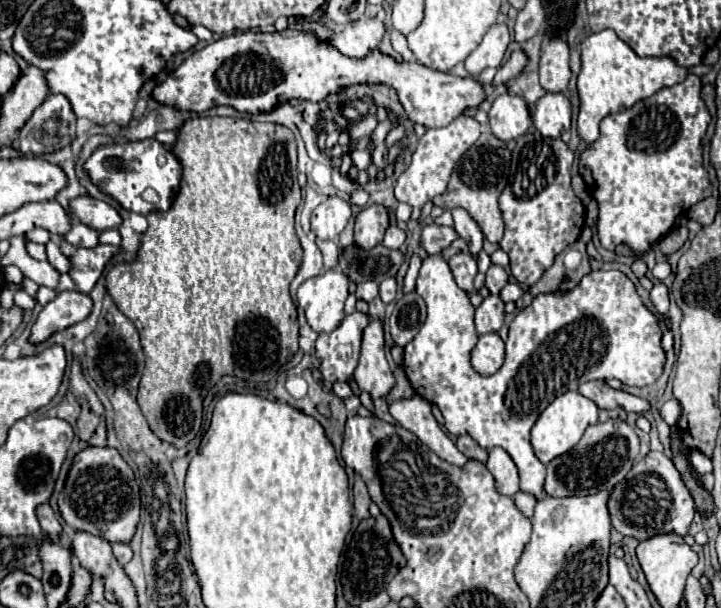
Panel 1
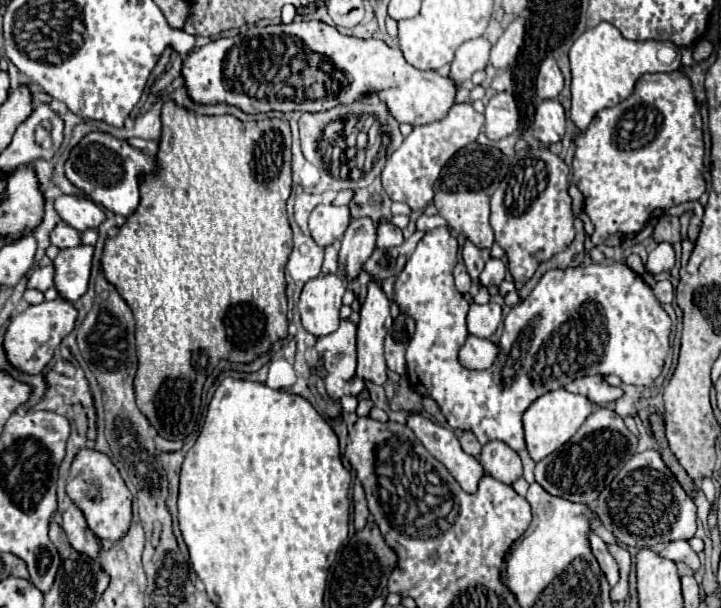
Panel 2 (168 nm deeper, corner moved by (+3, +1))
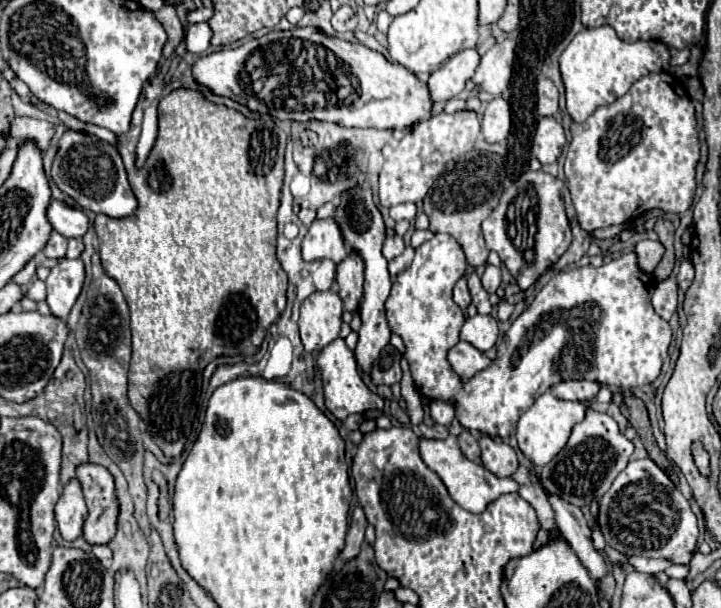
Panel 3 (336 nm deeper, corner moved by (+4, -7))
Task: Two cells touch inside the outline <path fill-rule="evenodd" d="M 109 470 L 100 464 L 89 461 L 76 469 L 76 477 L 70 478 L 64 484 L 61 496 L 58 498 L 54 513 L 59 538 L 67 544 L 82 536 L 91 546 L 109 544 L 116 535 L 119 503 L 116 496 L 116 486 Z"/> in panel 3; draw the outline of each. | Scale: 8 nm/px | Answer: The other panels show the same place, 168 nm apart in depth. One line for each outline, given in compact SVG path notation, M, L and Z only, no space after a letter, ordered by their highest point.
M89 461L76 469L76 478L81 485L88 509L82 537L91 546L108 545L116 535L119 503L111 475L105 466Z
M76 477L70 478L69 483L64 484L54 513L61 540L70 545L75 539L82 536L88 509L81 485Z

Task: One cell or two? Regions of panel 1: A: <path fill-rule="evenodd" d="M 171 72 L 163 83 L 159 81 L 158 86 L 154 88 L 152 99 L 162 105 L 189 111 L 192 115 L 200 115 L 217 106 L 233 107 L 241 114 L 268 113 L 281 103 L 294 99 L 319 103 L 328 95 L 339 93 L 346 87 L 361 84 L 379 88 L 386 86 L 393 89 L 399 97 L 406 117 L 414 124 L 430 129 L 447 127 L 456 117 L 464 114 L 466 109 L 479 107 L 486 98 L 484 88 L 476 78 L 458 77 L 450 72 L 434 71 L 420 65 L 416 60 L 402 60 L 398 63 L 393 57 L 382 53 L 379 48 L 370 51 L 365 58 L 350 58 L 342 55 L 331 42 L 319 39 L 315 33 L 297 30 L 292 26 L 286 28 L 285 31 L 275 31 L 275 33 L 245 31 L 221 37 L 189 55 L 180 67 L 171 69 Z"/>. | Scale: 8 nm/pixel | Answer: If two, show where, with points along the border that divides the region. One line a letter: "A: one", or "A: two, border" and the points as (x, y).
A: one

